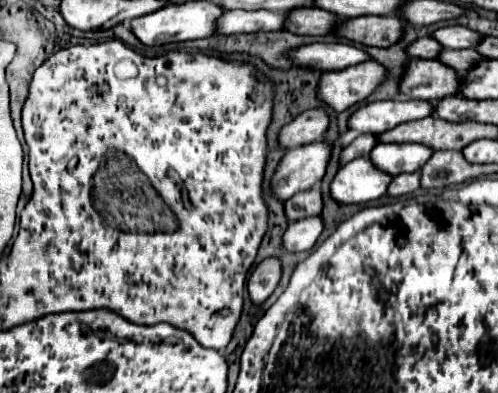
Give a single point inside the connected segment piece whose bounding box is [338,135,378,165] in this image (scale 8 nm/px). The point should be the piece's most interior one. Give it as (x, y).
(362, 145)

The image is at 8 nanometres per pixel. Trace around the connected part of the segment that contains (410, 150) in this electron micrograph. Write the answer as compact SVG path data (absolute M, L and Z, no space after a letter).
M378 143L370 153L374 167L388 171L388 175L414 173L418 171L432 155L432 149L420 143Z

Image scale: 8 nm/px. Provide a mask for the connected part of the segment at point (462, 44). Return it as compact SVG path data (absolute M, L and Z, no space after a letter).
M462 25L440 27L430 37L440 41L440 45L444 49L468 49L468 47L476 47L478 41L482 39L480 33L470 31L468 27L462 27Z

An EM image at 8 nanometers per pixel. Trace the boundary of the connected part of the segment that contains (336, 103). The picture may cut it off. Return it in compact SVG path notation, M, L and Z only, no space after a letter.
M376 61L358 63L342 71L322 73L316 85L316 97L334 111L344 111L358 101L364 101L384 79L386 69Z

